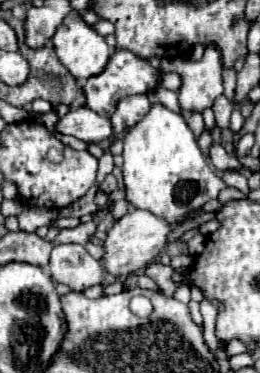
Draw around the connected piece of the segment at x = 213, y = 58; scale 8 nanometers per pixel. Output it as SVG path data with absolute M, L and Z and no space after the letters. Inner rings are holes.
M214 44L206 46L204 58L198 62L182 58L164 58L161 73L176 72L182 76L182 88L178 92L182 110L202 112L212 108L214 100L222 94L222 64Z

